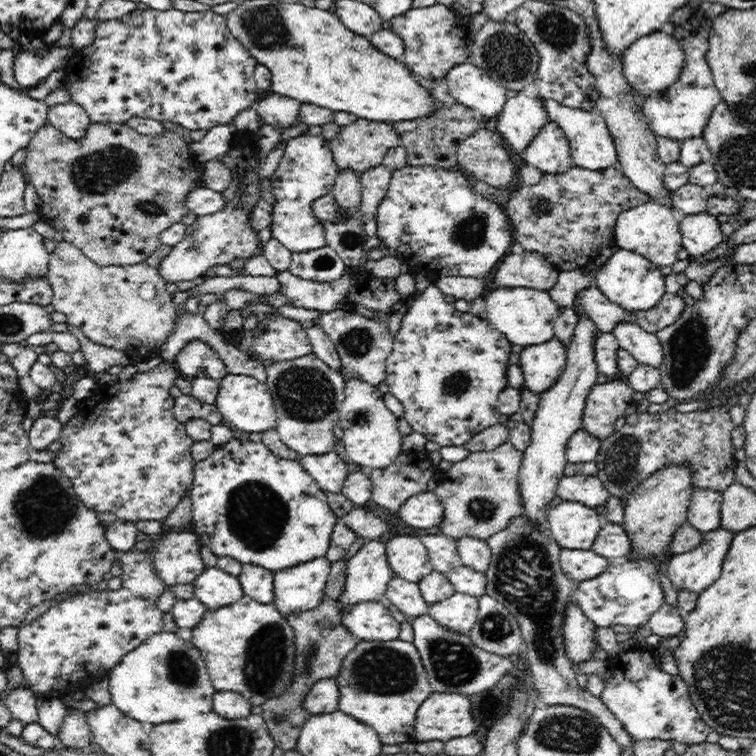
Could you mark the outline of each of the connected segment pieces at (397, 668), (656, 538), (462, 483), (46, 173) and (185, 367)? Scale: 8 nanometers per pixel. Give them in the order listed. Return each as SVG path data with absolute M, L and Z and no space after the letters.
M399 639L390 642L359 641L356 648L344 658L342 670L336 679L340 688L338 709L372 727L382 744L402 744L413 740L418 708L430 698L433 691L418 650L412 643Z
M668 464L656 470L627 496L625 502L624 530L632 541L636 556L662 557L669 548L678 528L687 524L689 498L693 492L693 472L696 468L689 464Z
M508 440L492 450L473 452L462 461L444 466L439 471L438 486L433 490L445 508L443 521L439 524L441 532L455 539L462 537L486 539L502 528L510 518L523 514L525 506L519 491L519 470L522 459L523 452L516 450Z
M48 122L42 124L32 140L26 144L26 153L22 164L22 172L28 184L32 184L36 193L40 197L37 214L41 221L46 222L54 227L58 232L63 234L63 240L77 246L92 262L102 266L126 266L144 262L146 258L156 252L156 248L161 245L160 236L164 230L182 224L183 219L190 214L190 209L186 206L186 198L190 192L198 188L206 187L203 176L202 164L192 158L189 152L189 144L178 138L173 132L161 134L161 137L154 137L150 134L140 134L137 130L130 128L126 123L94 123L91 122L86 128L86 134L80 140L74 140L68 135L60 132L53 124Z
M193 340L175 358L180 374L189 379L208 377L217 381L227 375L227 366L220 355L208 344Z

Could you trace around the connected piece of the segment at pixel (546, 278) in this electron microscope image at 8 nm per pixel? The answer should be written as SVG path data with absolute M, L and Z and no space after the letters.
M510 252L497 266L494 285L534 288L549 292L557 284L558 274L559 270L539 252Z

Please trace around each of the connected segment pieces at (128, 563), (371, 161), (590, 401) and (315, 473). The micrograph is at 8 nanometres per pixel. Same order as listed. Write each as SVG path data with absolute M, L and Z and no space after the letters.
M122 551L119 561L122 564L121 586L134 596L157 600L160 594L168 589L162 579L156 577L147 551Z
M358 117L354 122L352 122L352 124L343 126L340 129L338 136L333 138L330 141L330 144L332 148L332 155L334 155L334 161L336 161L336 165L338 165L340 170L352 169L352 171L356 171L356 173L361 174L374 166L383 165L383 159L386 152L388 152L388 150L392 150L394 147L400 146L402 141L400 131L394 128L392 122L367 120L366 118Z
M626 380L594 384L585 402L581 428L600 440L612 435L616 420L634 407L632 393Z
M332 450L326 454L306 455L298 459L325 493L341 492L344 481L350 473L348 461L344 457Z

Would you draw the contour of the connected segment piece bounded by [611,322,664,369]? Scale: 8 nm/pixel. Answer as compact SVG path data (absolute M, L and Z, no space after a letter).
M635 322L617 324L611 332L620 347L627 350L639 364L659 368L664 353L657 333L646 332Z

